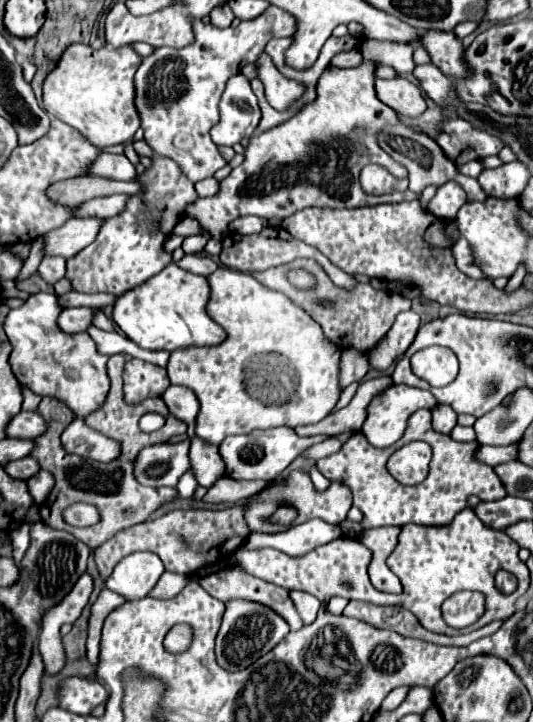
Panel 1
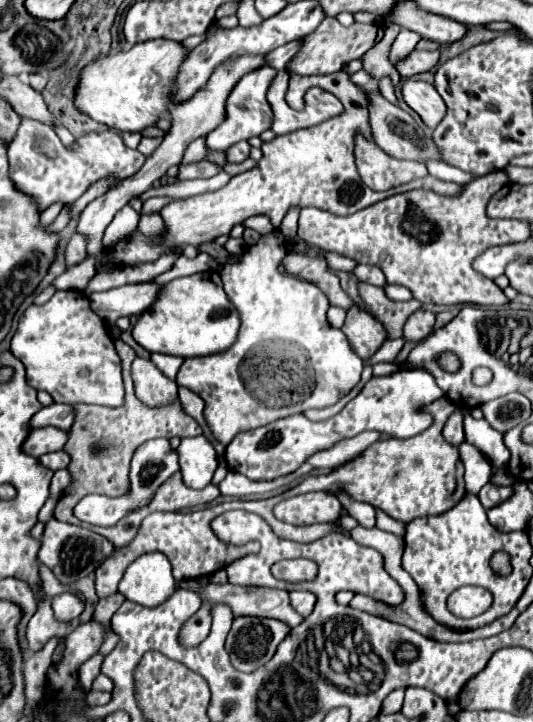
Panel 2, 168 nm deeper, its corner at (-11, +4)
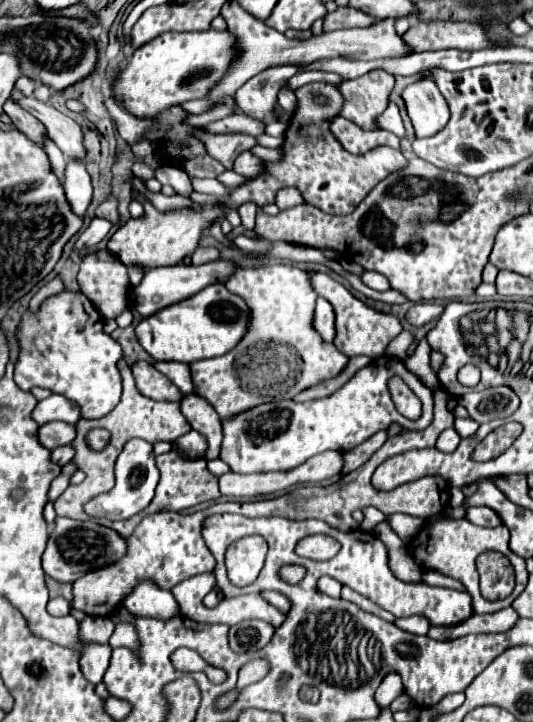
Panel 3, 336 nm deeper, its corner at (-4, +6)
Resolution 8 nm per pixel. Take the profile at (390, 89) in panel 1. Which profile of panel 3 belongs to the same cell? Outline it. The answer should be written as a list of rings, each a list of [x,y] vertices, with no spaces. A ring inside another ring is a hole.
[[[419,80],[407,86],[403,100],[417,138],[433,136],[449,122],[449,106],[431,80]]]

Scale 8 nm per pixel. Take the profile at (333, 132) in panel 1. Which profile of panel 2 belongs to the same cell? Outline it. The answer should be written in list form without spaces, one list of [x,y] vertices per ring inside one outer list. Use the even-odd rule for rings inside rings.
[[[346,70],[324,76],[302,76],[302,78],[312,80],[314,86],[320,86],[336,94],[344,106],[344,112],[312,128],[276,136],[274,140],[264,142],[262,160],[258,162],[258,166],[244,174],[232,176],[224,188],[166,204],[166,208],[162,208],[162,218],[168,226],[168,236],[164,238],[164,244],[168,248],[184,246],[184,244],[200,246],[202,242],[214,240],[222,234],[230,234],[230,230],[236,224],[242,224],[248,216],[256,216],[256,214],[266,214],[272,220],[274,230],[278,230],[282,218],[294,206],[298,208],[314,206],[338,216],[346,216],[366,206],[372,206],[378,200],[384,200],[392,194],[410,190],[398,186],[388,192],[372,192],[360,180],[360,174],[356,170],[354,140],[356,134],[360,134],[364,128],[370,128],[366,90],[356,86]]]

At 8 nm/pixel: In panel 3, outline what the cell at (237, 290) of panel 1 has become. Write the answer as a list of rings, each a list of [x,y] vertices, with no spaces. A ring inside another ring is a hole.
[[[289,264],[237,268],[225,286],[229,292],[243,296],[251,306],[249,330],[229,354],[191,364],[197,394],[203,396],[221,418],[231,418],[263,402],[291,400],[301,390],[337,376],[345,368],[349,358],[333,344],[323,342],[311,326],[317,294],[305,270]]]

